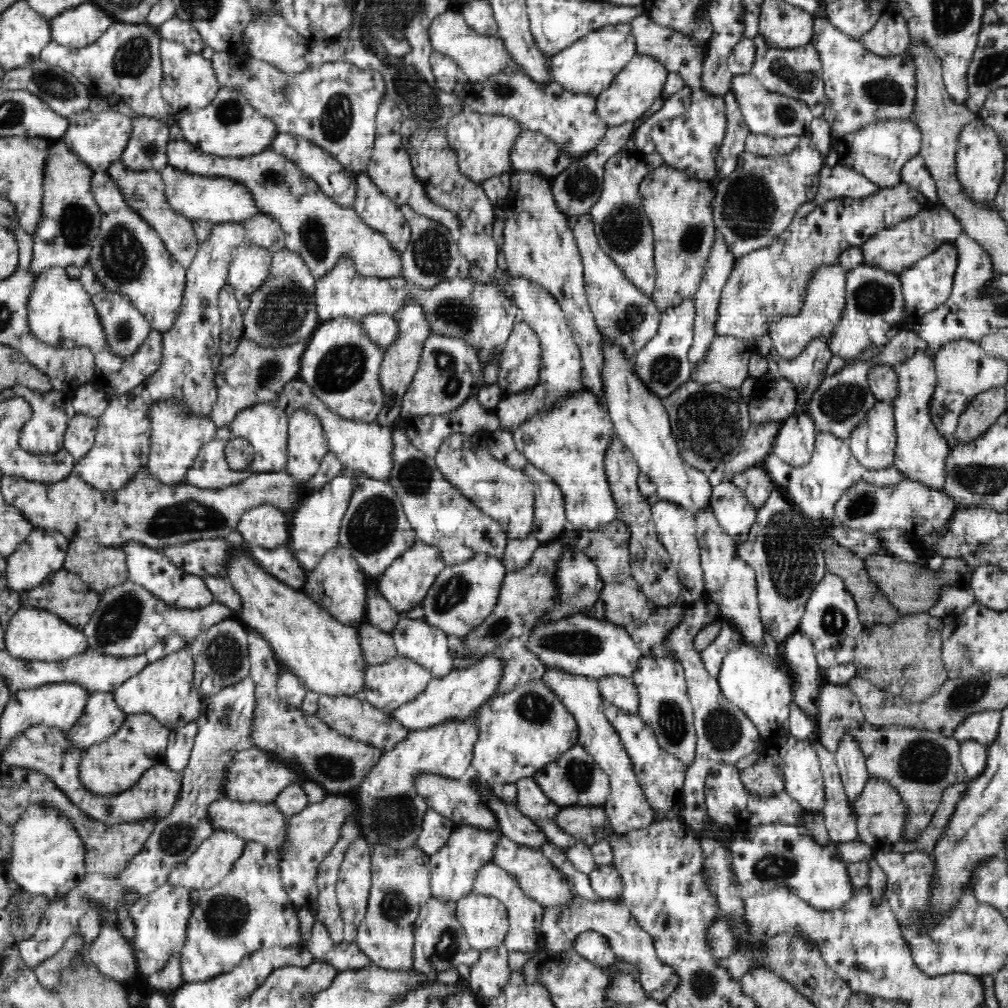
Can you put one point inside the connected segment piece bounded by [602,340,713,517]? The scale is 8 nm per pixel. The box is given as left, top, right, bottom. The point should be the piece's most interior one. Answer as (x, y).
(640, 420)

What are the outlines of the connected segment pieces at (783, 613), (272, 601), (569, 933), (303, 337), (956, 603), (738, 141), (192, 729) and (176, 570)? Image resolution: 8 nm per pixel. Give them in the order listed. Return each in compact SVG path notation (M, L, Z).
M775 487L768 500L757 509L749 539L737 545L740 556L755 570L760 616L765 630L779 647L798 632L806 602L828 571L825 552L821 545L818 546L816 536L808 530L806 520L800 518L798 512L790 512L792 504Z
M238 554L228 564L228 570L228 583L242 597L242 610L238 610L236 618L268 641L278 662L298 676L308 691L331 697L361 697L367 662L364 662L357 627L338 622L302 590L290 588L267 575L246 554Z
M577 895L574 907L549 907L544 910L541 923L541 943L552 951L562 952L572 949L576 938L582 932L599 932L607 938L618 962L630 964L639 971L638 979L642 987L654 1000L665 1002L681 986L681 977L677 969L667 965L657 955L653 936L641 928L627 906L619 900L599 899L598 902L591 902Z
M287 248L273 252L269 275L250 296L250 304L243 314L243 339L259 347L280 348L306 342L320 324L315 300L316 278L304 259Z
M943 585L939 594L938 601L932 604L928 611L941 622L954 614L961 613L967 605L976 603L974 593L968 587Z
M730 88L724 97L726 130L725 135L716 153L715 169L716 178L709 181L710 188L714 189L716 184L734 172L738 157L745 151L746 138L750 134L746 121L743 119L739 106L735 103L735 97L731 95Z
M194 722L175 730L171 735L166 748L164 765L172 771L182 772L190 758L190 752L194 746L194 738L198 727Z
M136 542L126 543L122 550L126 553L129 580L157 596L164 604L174 608L196 610L210 607L215 602L214 595L204 579L184 573L163 551L154 551Z

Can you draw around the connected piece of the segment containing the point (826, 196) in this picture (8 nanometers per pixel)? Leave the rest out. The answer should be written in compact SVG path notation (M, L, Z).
M841 164L823 168L818 192L810 202L805 202L796 209L795 216L804 218L817 206L832 199L840 197L866 199L870 195L876 195L881 189L881 185L870 182L863 174Z

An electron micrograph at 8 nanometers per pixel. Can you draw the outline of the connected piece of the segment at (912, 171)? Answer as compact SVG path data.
M919 154L911 158L901 170L901 182L909 184L916 191L922 193L926 201L932 205L939 205L937 188L926 166L925 160Z

